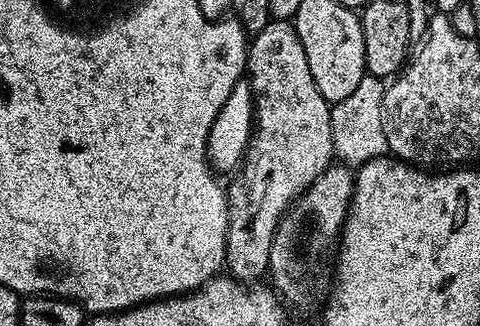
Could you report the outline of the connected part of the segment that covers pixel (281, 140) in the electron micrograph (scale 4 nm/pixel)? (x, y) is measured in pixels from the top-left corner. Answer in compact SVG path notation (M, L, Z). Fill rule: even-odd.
M270 20L267 26L260 33L254 34L250 38L249 48L247 50L247 71L246 76L249 78L254 97L254 129L251 131L251 139L247 145L245 160L237 169L239 178L235 181L235 186L229 189L229 216L227 219L227 259L225 269L234 280L244 283L255 283L260 280L259 277L268 272L267 264L269 263L269 251L273 243L273 235L279 226L279 220L301 194L306 193L307 189L318 179L327 166L333 161L333 131L331 130L331 105L317 91L317 83L313 83L313 75L309 71L309 59L305 59L305 47L301 47L301 39L297 35L294 24L290 20L277 21Z

